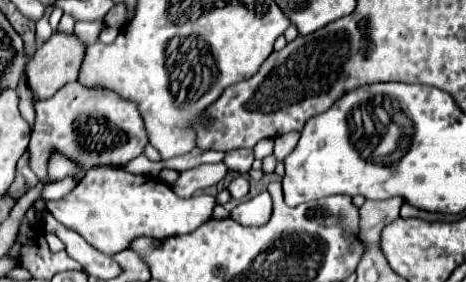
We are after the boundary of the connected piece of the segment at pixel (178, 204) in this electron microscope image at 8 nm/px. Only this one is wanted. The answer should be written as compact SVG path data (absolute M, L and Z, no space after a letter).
M98 166L90 170L70 194L60 200L46 202L46 210L58 222L78 232L88 244L92 244L106 256L114 256L130 248L132 240L140 236L162 240L170 236L190 234L212 218L214 206L216 204L212 196L202 194L186 200L176 196L172 186L164 184L160 178L130 174L116 166Z

